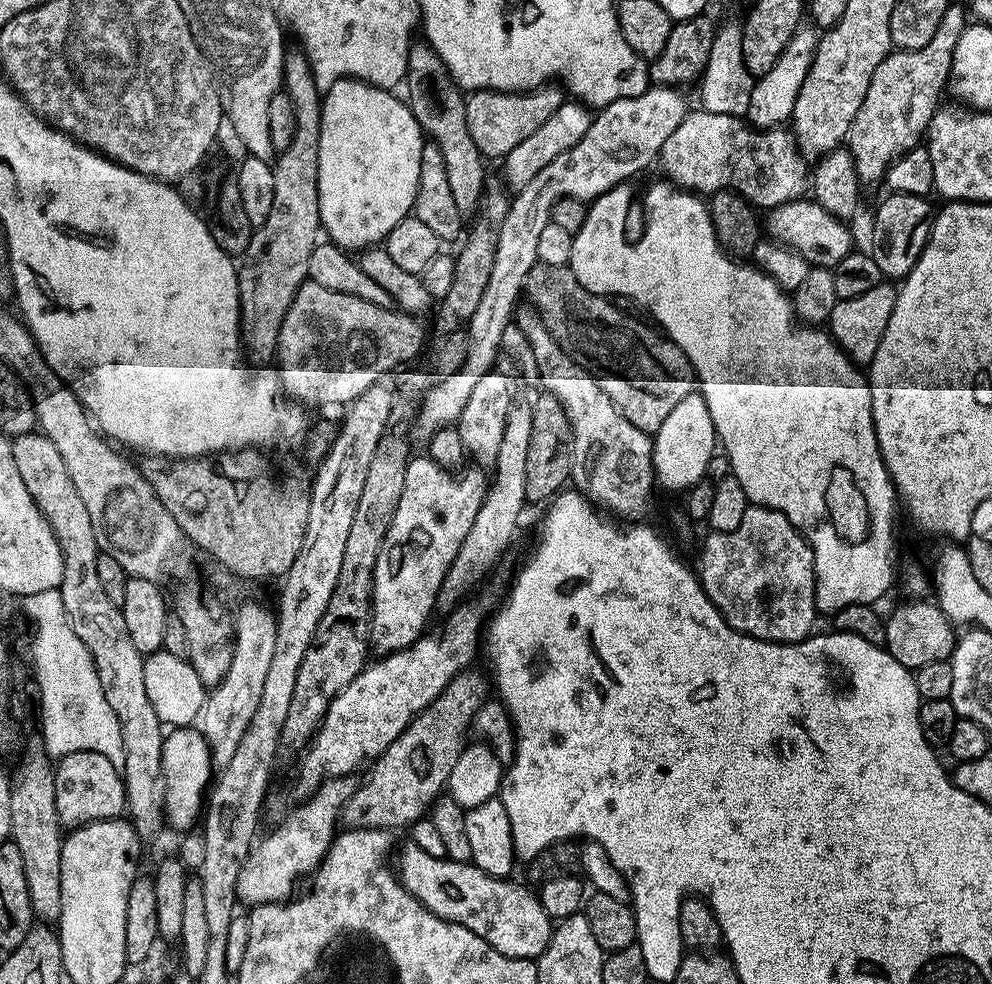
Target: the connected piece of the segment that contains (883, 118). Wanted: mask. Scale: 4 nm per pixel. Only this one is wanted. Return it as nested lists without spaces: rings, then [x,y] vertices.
[[[956,2],[949,3],[942,14],[938,34],[934,34],[934,38],[930,38],[922,50],[893,50],[881,62],[878,70],[874,70],[874,78],[870,78],[870,90],[866,90],[866,98],[858,114],[854,114],[846,141],[861,185],[876,184],[879,180],[881,183],[888,167],[902,153],[921,147],[930,122],[937,108],[941,107],[940,95],[949,87],[954,46],[958,46],[958,38],[965,27],[963,10]]]

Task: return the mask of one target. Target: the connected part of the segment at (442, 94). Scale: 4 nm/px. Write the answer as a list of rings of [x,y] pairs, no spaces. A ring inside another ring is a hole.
[[[414,42],[408,51],[406,62],[406,103],[418,122],[420,131],[429,141],[442,150],[442,159],[446,165],[446,178],[454,202],[458,202],[458,210],[462,214],[477,211],[480,199],[484,197],[484,164],[486,158],[474,146],[474,138],[470,138],[470,129],[466,126],[465,93],[452,80],[446,70],[442,58],[426,42]]]

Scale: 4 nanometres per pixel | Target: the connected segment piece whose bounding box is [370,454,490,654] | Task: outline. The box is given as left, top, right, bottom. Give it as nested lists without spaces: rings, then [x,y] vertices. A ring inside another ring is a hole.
[[[427,454],[413,455],[409,459],[400,501],[396,513],[388,523],[373,568],[370,644],[375,651],[377,648],[377,653],[397,652],[411,646],[415,640],[425,635],[427,628],[424,627],[427,626],[432,611],[437,611],[436,599],[443,579],[446,578],[448,567],[454,562],[466,534],[470,534],[470,526],[474,526],[474,518],[488,493],[489,473],[484,473],[487,471],[480,466],[468,467],[449,470],[434,462]]]

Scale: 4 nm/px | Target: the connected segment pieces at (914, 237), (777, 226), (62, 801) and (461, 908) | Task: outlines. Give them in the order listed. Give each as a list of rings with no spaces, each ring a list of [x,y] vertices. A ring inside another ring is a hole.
[[[893,192],[885,195],[885,200],[876,208],[876,217],[872,220],[872,248],[870,255],[878,262],[881,277],[892,282],[903,281],[914,270],[918,258],[928,241],[934,219],[934,207],[931,199],[914,194]]]
[[[811,198],[791,200],[782,206],[771,209],[766,216],[766,232],[778,244],[792,248],[798,254],[807,258],[809,265],[817,268],[831,268],[835,270],[838,262],[846,258],[854,250],[852,232],[843,220],[834,218],[822,206],[818,206]]]
[[[72,750],[67,755],[59,757],[58,763],[55,765],[56,769],[56,801],[58,802],[58,818],[60,819],[61,825],[65,829],[71,830],[73,828],[80,828],[84,824],[93,824],[99,820],[115,820],[123,817],[126,812],[126,801],[124,798],[124,777],[121,769],[116,768],[113,762],[110,762],[109,758],[105,755],[96,752],[87,752],[83,750]]]
[[[405,843],[404,853],[400,856],[400,868],[398,867],[398,879],[404,888],[422,906],[426,906],[438,918],[454,922],[458,926],[466,926],[478,938],[490,942],[498,954],[506,958],[518,958],[519,960],[535,961],[546,950],[546,946],[552,937],[554,921],[542,910],[542,902],[535,891],[523,888],[520,884],[515,884],[515,879],[501,878],[486,874],[481,868],[469,862],[454,862],[447,858],[433,858],[426,854],[426,850],[418,850],[414,843]]]

